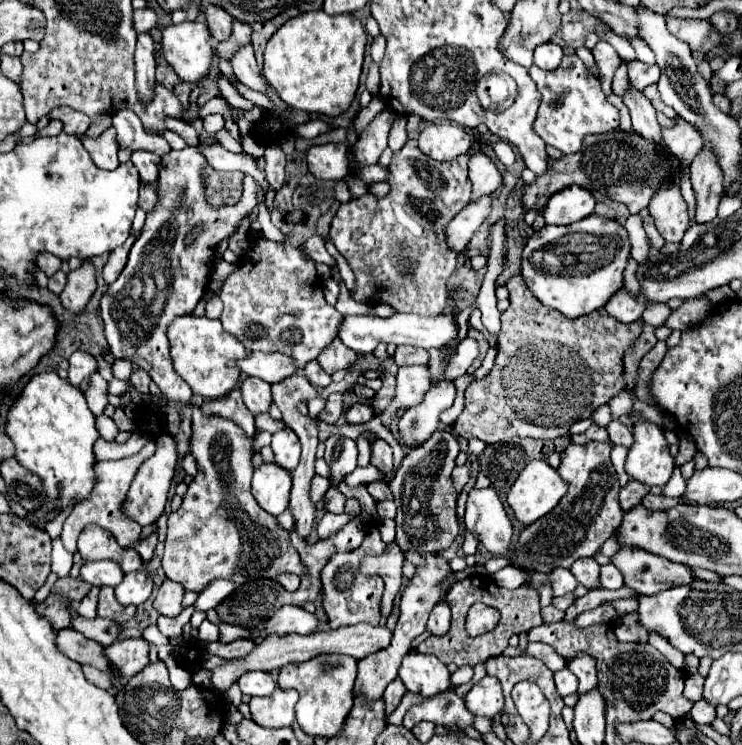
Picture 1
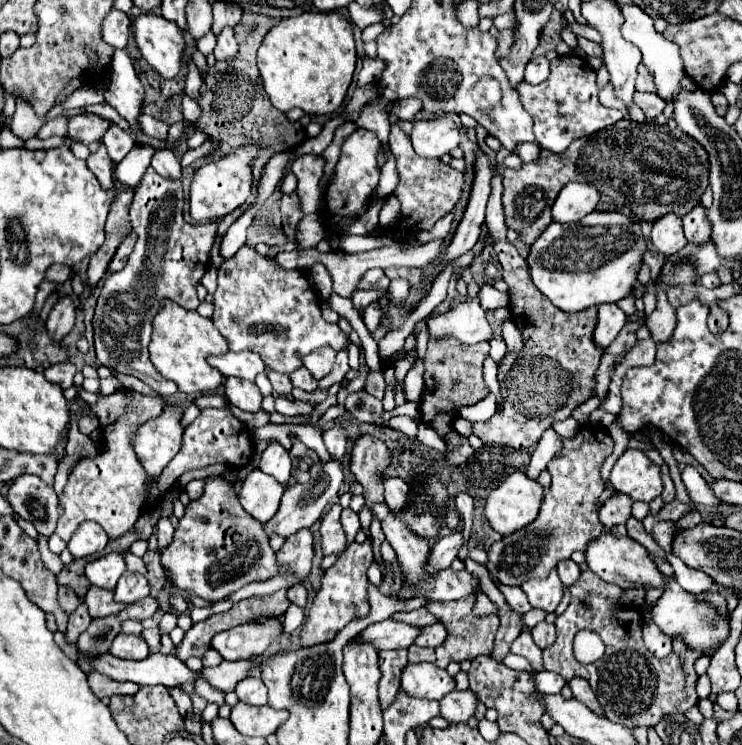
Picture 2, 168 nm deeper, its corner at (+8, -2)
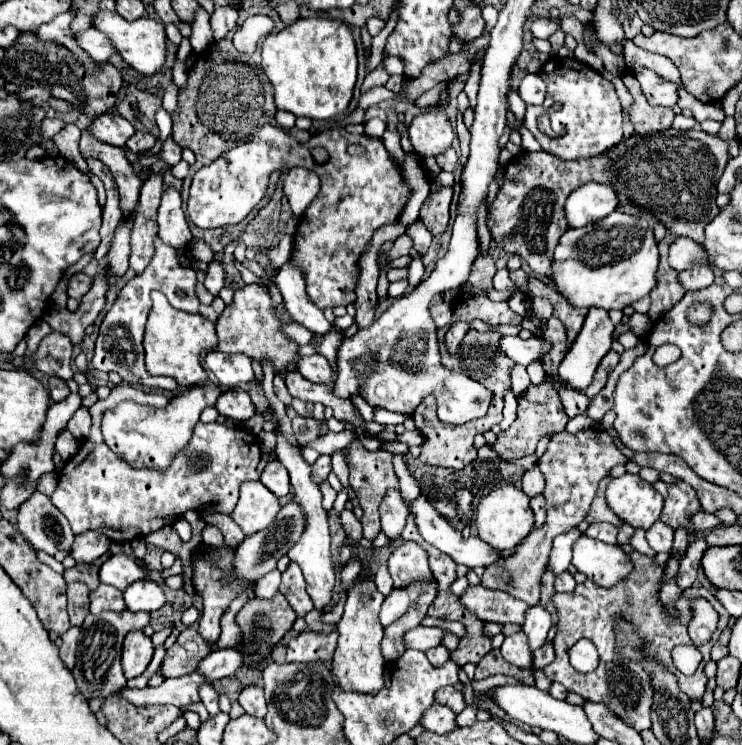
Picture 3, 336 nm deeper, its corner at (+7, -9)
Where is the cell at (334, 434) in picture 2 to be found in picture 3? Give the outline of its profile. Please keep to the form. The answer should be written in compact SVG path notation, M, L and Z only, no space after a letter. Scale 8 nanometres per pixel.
M320 456L316 460L316 464L312 466L312 480L316 484L320 484L322 480L326 480L326 476L332 472L332 458L330 456Z

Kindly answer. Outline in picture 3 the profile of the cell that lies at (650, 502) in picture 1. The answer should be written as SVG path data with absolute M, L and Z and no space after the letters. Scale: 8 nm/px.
M700 510L700 512L696 512L694 516L690 516L690 524L692 524L692 528L694 528L696 532L708 532L708 530L712 530L716 524L720 524L720 520L718 520L714 514L708 514L708 512Z

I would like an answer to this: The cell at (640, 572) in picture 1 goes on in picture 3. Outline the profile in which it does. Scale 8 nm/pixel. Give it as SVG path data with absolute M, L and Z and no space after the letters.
M584 534L574 544L572 564L578 568L578 572L602 588L616 586L634 570L630 556L618 544L604 544Z

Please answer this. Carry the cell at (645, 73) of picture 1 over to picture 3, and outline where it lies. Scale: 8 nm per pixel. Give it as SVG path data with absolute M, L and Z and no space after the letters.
M648 68L636 70L634 76L638 78L648 104L652 104L652 106L674 106L676 104L676 100L678 100L676 84L664 82L656 72L652 72Z

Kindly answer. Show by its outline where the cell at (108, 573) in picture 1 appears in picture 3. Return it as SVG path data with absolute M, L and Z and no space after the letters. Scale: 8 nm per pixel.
M126 554L110 556L100 568L100 582L114 586L118 590L126 590L126 586L130 586L140 578L144 578L142 568L136 564L132 556Z

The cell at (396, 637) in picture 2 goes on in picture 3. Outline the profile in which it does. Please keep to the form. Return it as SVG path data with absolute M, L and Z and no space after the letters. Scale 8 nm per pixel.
M418 626L418 628L408 630L404 634L404 646L426 652L428 648L434 648L436 644L440 644L442 642L442 636L444 636L444 630L440 630L440 628Z

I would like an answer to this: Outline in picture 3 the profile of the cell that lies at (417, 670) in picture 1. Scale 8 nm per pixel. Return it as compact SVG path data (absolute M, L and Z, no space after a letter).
M444 686L444 688L436 690L434 698L436 698L438 704L444 704L444 706L452 708L456 714L460 714L466 708L466 702L464 702L462 692L458 692L454 686Z

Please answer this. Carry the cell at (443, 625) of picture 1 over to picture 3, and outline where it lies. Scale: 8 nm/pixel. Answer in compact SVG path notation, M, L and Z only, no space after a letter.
M440 644L440 646L436 646L436 648L430 648L430 650L426 652L426 656L428 656L430 664L438 666L438 664L444 664L444 662L450 658L450 652L448 652L448 648L446 648L444 644Z

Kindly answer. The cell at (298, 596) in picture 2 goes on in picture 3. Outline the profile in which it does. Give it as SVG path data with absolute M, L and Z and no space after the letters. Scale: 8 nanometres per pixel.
M316 608L310 610L310 612L304 616L304 620L306 620L308 628L310 628L310 630L316 630L316 632L330 632L330 630L334 628L334 624L324 626L324 624L320 622L320 612L316 612Z

